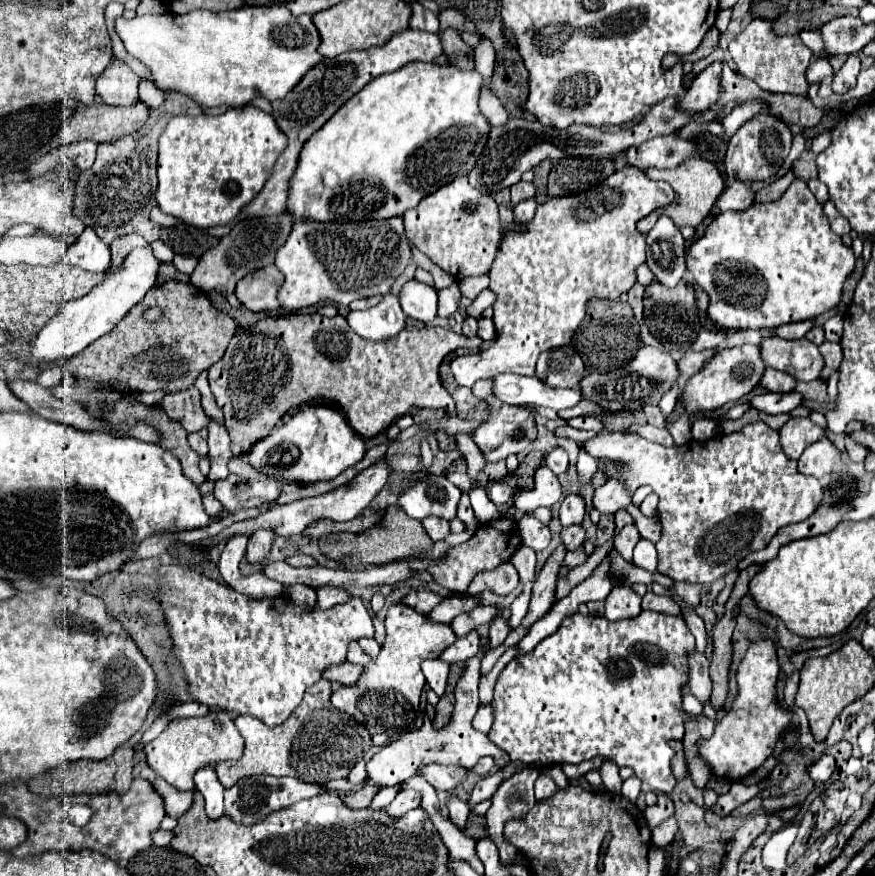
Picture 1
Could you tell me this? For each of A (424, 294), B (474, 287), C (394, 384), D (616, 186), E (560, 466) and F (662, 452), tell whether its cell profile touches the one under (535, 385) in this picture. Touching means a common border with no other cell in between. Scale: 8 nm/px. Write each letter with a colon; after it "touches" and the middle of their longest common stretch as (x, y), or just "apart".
A: apart
B: apart
C: apart
D: touches (514, 373)
E: apart
F: apart

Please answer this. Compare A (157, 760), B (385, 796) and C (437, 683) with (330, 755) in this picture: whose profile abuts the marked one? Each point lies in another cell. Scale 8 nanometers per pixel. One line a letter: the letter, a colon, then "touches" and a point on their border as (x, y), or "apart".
A: touches (243, 744)
B: apart
C: apart

